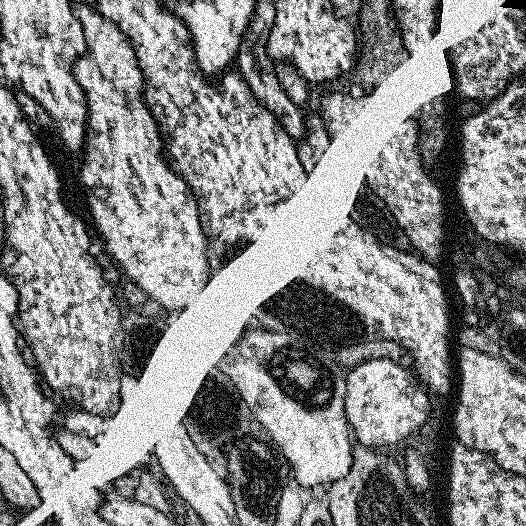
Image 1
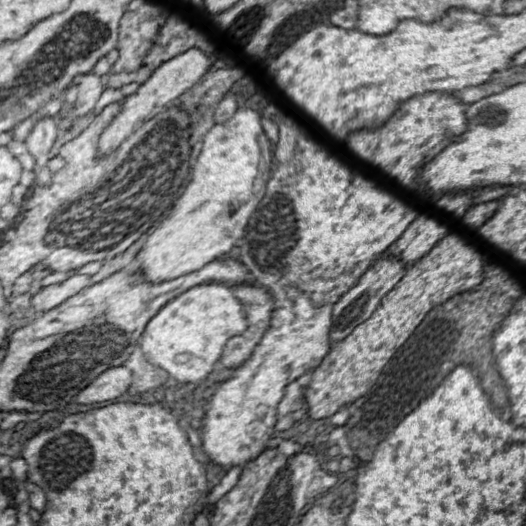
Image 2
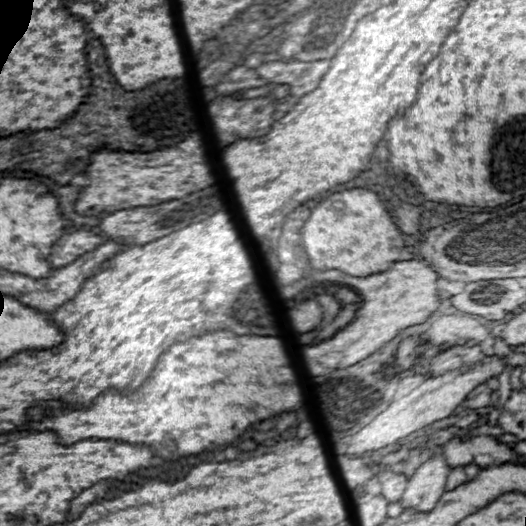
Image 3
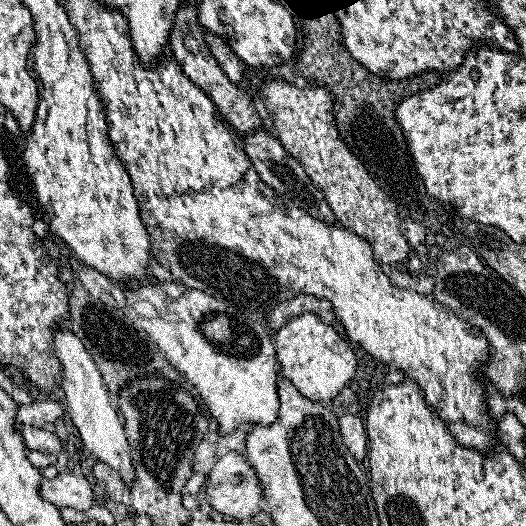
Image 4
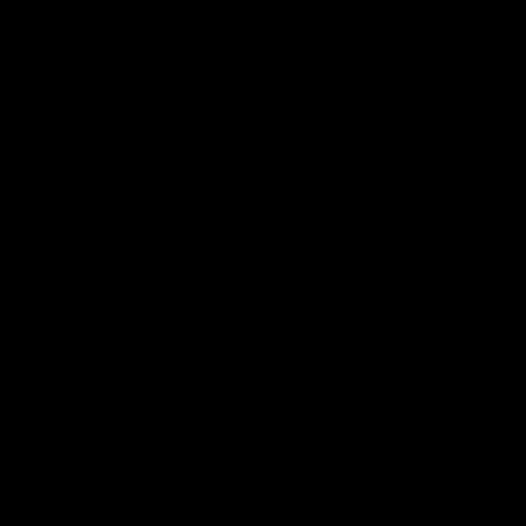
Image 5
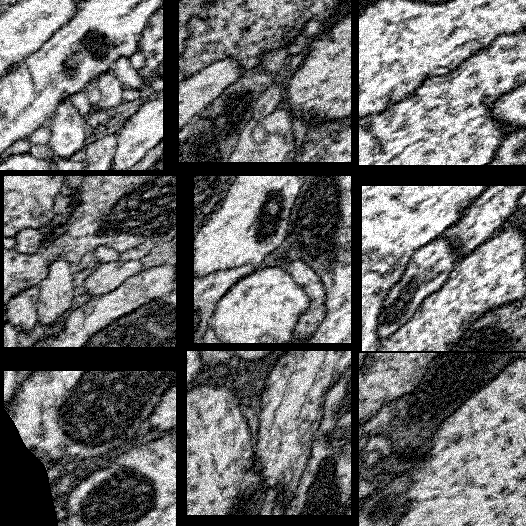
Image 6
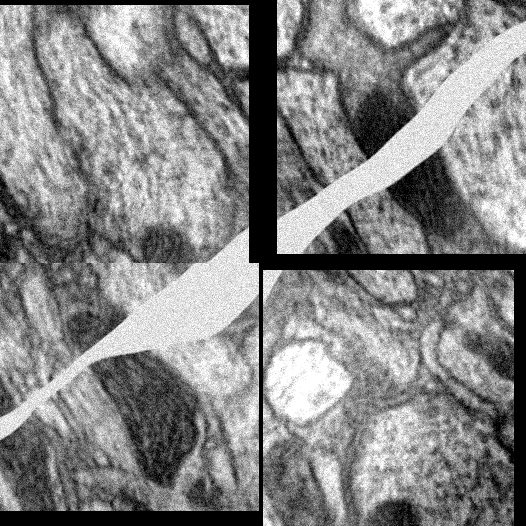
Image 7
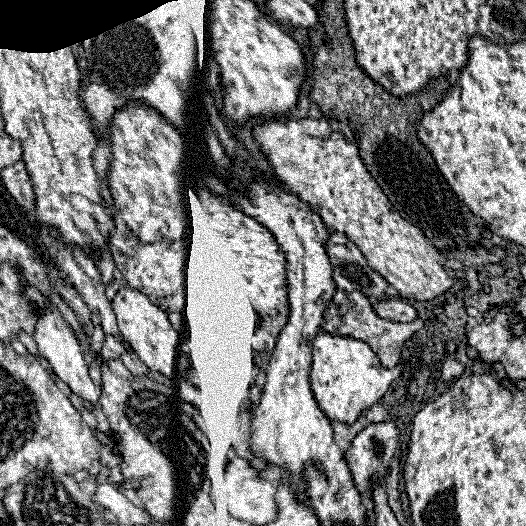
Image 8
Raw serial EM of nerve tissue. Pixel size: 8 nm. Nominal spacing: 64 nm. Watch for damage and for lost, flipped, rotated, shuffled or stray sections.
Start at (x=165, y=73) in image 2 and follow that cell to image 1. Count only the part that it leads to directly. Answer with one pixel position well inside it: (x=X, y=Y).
(x=205, y=492)

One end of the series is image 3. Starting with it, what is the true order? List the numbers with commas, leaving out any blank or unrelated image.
3, 1, 4, 6, 2, 7, 8

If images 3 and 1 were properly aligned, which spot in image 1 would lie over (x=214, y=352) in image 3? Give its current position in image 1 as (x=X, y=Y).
(x=189, y=239)

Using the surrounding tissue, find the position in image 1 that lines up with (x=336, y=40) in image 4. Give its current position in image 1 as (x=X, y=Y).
(x=396, y=42)

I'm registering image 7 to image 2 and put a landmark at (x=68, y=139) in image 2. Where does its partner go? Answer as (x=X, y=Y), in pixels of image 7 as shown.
(x=85, y=447)

